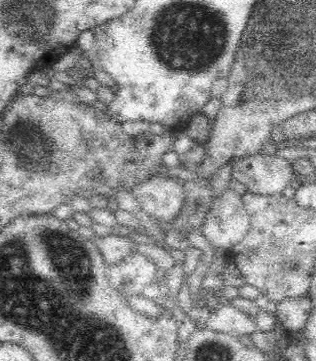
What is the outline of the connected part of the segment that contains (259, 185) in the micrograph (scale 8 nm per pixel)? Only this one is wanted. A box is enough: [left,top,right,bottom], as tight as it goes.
[232,148,299,196]

